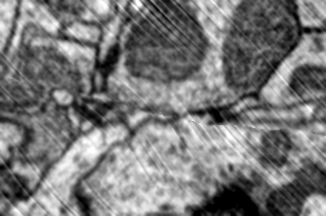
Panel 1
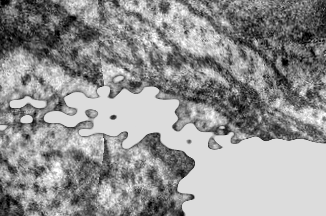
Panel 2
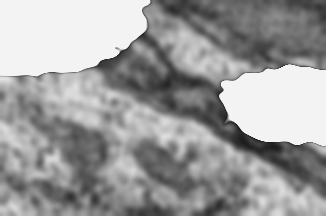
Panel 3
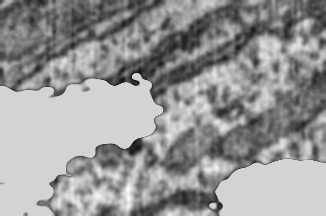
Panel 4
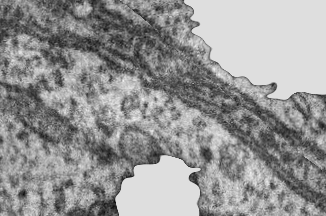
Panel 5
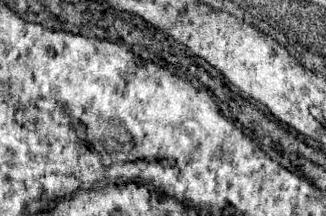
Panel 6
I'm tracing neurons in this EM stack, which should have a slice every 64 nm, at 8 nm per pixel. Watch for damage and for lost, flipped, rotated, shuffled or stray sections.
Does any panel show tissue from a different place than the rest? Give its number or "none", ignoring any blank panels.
1

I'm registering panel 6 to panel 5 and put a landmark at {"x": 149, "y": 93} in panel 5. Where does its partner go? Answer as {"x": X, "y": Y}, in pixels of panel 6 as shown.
{"x": 139, "y": 78}

